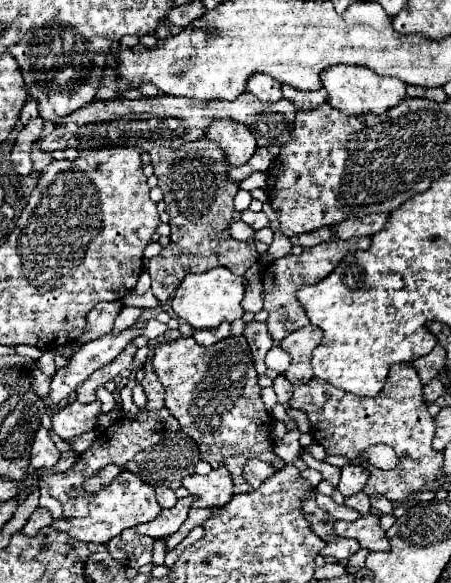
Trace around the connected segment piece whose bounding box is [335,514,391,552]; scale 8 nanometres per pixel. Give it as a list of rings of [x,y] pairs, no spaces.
[[[375,514],[361,516],[355,522],[335,522],[335,534],[341,538],[355,538],[359,546],[367,550],[387,552],[391,548],[383,528],[379,526],[379,516]]]

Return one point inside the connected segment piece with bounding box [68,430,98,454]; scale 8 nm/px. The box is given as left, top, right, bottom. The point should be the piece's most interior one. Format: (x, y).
(80, 444)

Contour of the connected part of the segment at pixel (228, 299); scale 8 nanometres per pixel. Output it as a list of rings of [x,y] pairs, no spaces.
[[[211,268],[201,274],[187,274],[173,296],[171,308],[191,328],[217,328],[221,320],[233,322],[243,316],[243,308],[241,308],[243,294],[245,294],[243,276],[235,276],[225,268]]]

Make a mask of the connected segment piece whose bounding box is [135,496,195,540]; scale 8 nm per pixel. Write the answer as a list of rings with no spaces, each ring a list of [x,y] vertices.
[[[187,496],[187,498],[177,500],[177,504],[175,504],[173,508],[163,510],[155,520],[145,522],[145,524],[137,526],[135,530],[137,530],[139,534],[145,534],[145,536],[153,538],[153,540],[165,538],[165,536],[177,532],[177,528],[179,528],[179,526],[183,524],[183,520],[187,518],[187,512],[189,512],[193,500],[195,500],[193,496]]]

